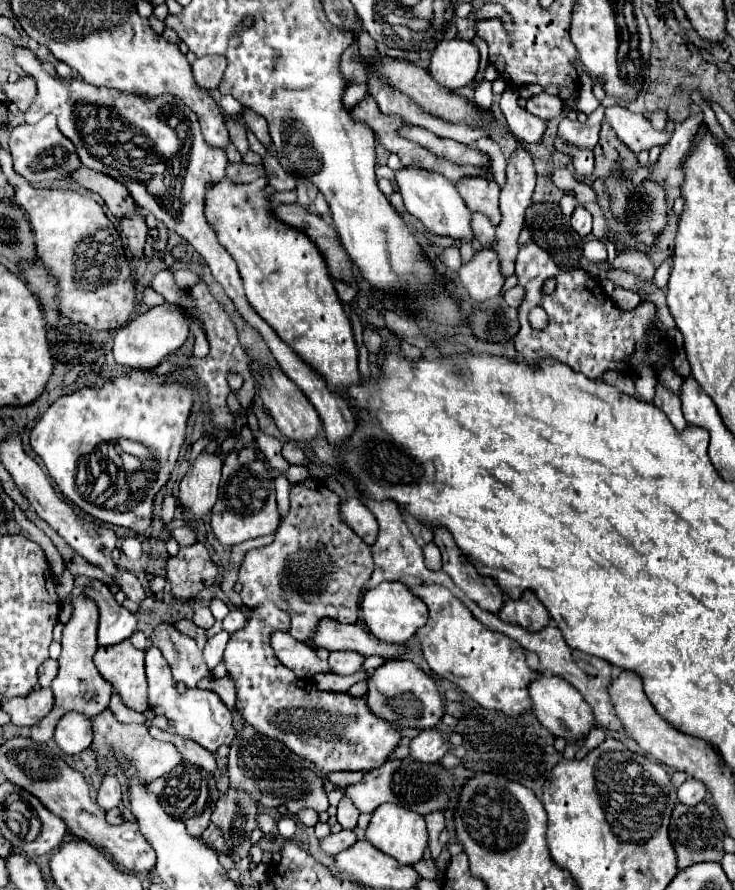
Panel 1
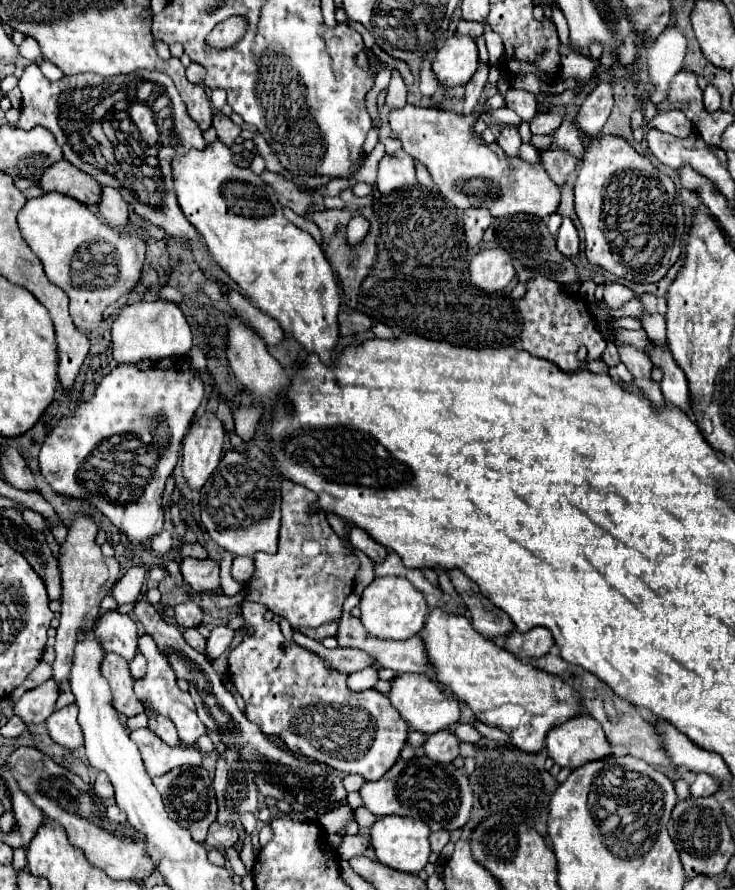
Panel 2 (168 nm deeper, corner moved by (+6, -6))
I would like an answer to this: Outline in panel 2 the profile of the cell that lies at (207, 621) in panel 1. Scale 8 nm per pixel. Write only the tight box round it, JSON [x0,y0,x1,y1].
[174,599,202,629]

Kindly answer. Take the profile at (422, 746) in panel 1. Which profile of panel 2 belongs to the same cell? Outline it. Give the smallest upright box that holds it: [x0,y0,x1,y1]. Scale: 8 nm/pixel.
[422,729,460,763]

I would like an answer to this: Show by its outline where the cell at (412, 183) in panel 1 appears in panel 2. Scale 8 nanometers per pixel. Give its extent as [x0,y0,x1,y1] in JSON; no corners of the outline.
[376,149,418,193]

